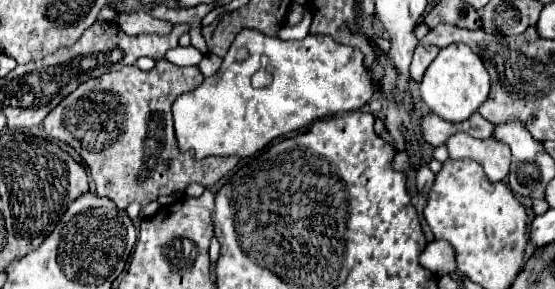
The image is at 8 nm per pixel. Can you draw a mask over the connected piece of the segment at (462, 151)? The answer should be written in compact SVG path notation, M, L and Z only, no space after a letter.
M454 134L446 140L446 148L450 158L470 158L478 162L490 182L502 182L510 170L510 148L494 138L478 140L470 134Z

